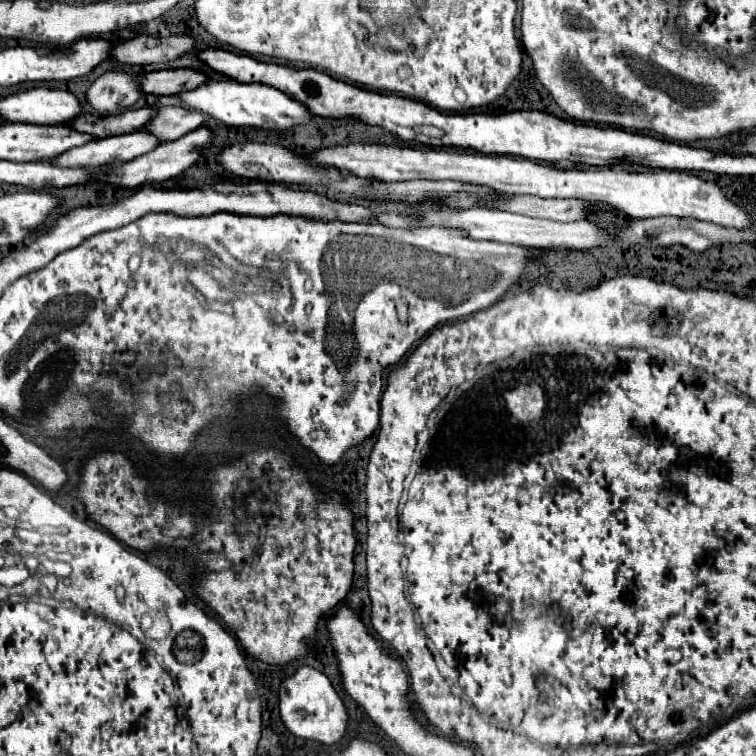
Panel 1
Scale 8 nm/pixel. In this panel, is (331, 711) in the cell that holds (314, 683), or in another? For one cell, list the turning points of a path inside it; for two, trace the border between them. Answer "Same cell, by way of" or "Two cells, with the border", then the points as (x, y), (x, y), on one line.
Same cell, by way of (337, 706)

